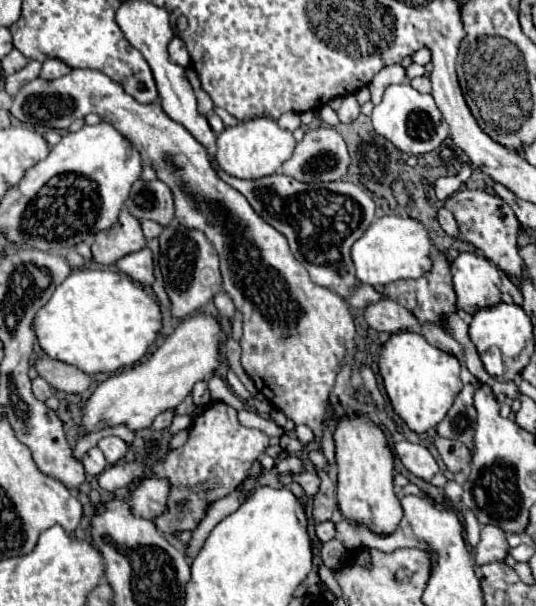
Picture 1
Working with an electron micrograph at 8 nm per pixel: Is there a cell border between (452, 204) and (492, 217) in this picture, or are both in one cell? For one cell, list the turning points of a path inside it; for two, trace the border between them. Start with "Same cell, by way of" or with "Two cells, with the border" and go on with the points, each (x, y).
Same cell, by way of (486, 216)

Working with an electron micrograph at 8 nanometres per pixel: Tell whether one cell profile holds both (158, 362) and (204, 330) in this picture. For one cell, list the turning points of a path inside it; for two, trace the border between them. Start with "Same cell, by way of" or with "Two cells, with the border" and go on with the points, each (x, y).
Same cell, by way of (192, 326)

